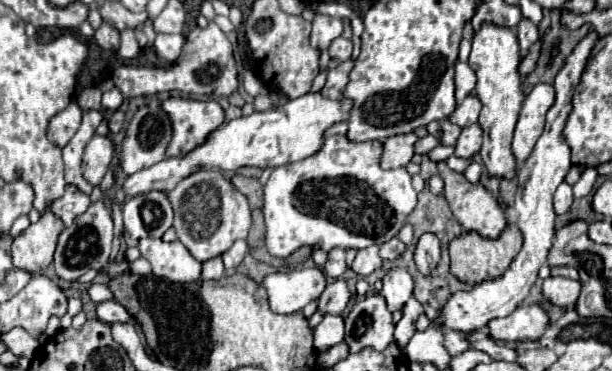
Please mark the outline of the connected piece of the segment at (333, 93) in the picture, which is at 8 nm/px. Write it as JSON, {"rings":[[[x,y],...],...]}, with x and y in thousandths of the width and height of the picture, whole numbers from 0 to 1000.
{"rings":[[[564,162],[557,167],[551,183],[538,189],[538,205],[534,205],[534,226],[531,237],[525,243],[525,253],[531,253],[534,264],[554,264],[570,221],[570,194],[577,189],[577,162]]]}

